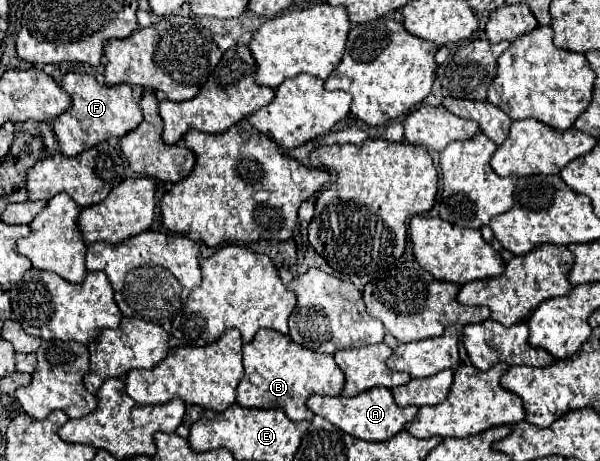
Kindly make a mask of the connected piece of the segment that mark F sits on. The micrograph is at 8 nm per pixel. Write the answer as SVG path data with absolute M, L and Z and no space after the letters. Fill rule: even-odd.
M66 73L60 85L72 97L72 105L54 119L52 131L60 145L60 153L66 157L80 155L82 151L110 137L122 137L142 123L140 107L132 97L132 87L126 83L116 87L106 87L106 85L100 85L94 75Z

